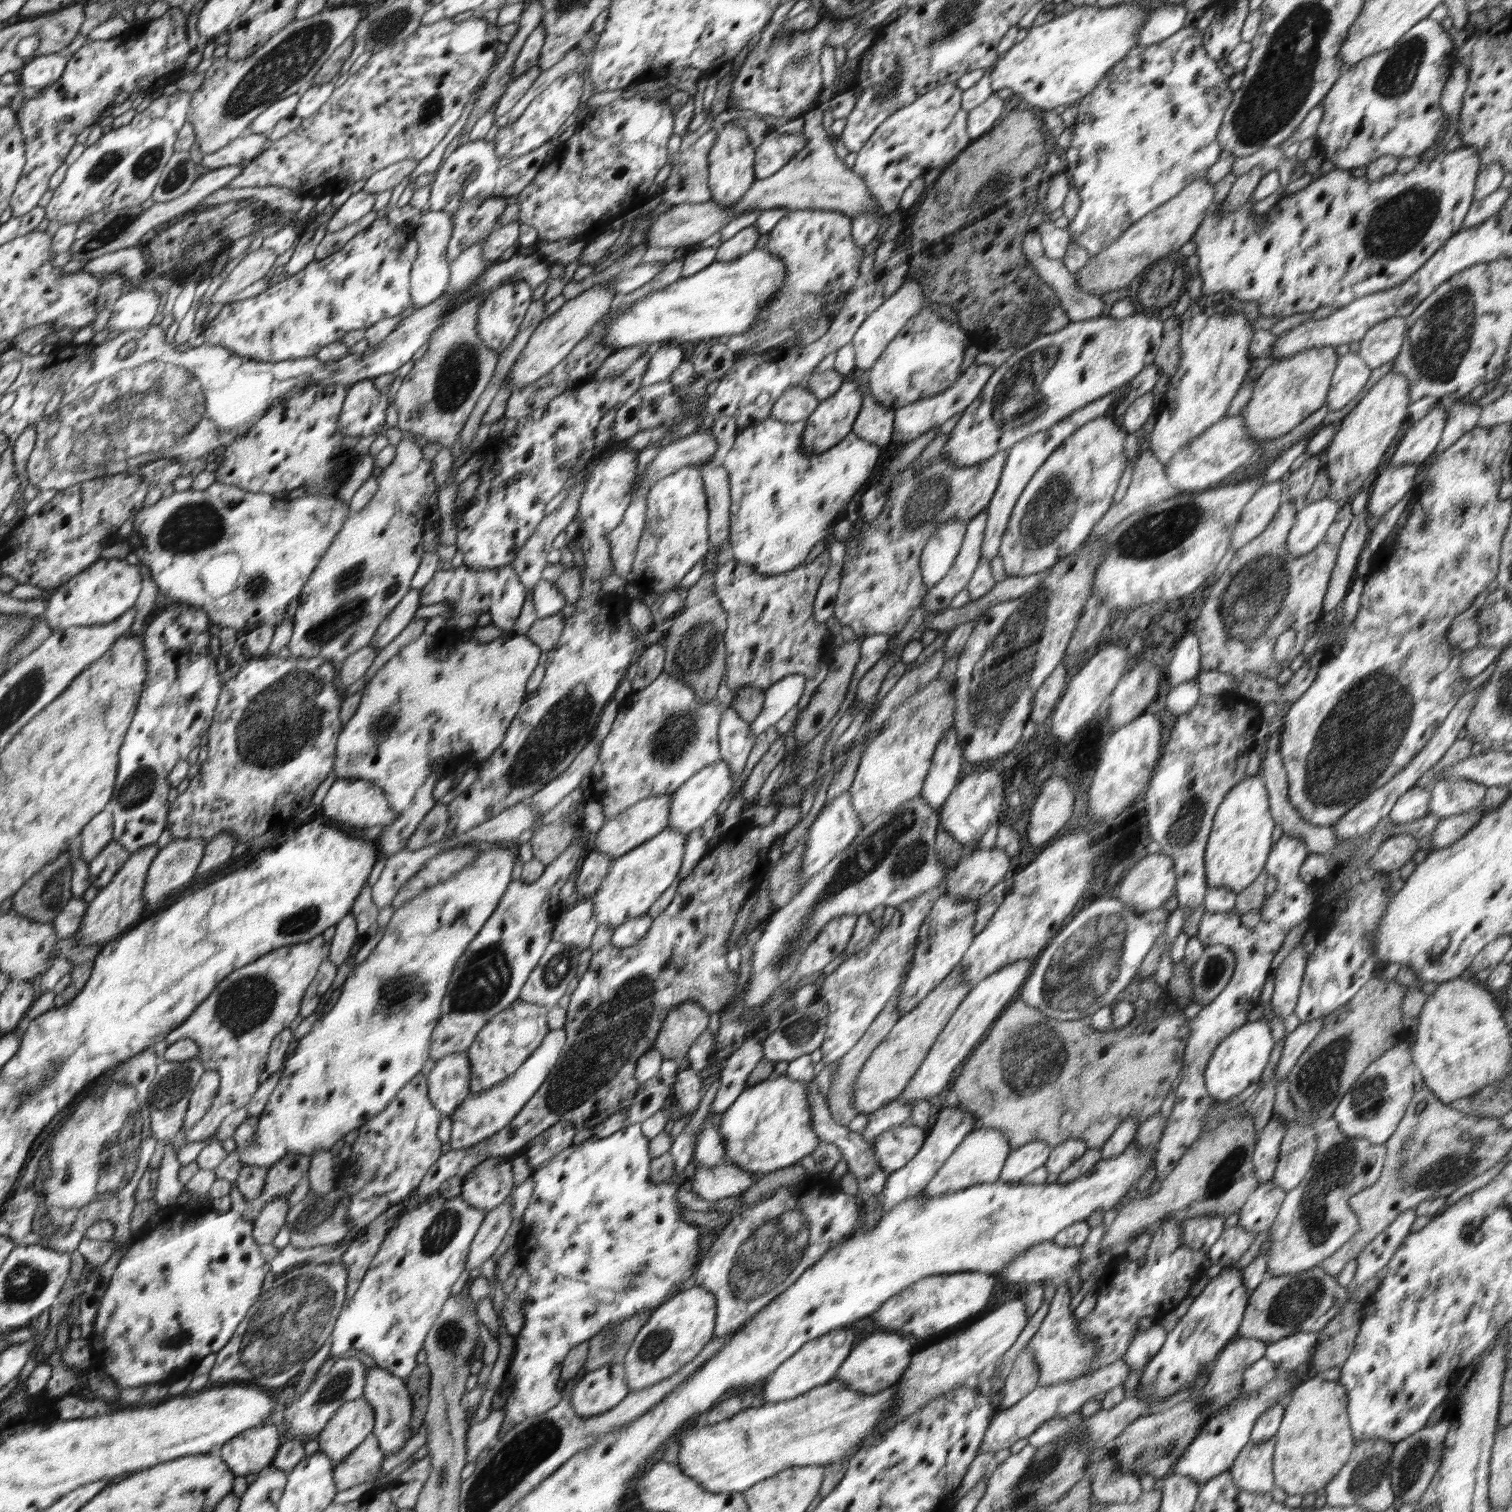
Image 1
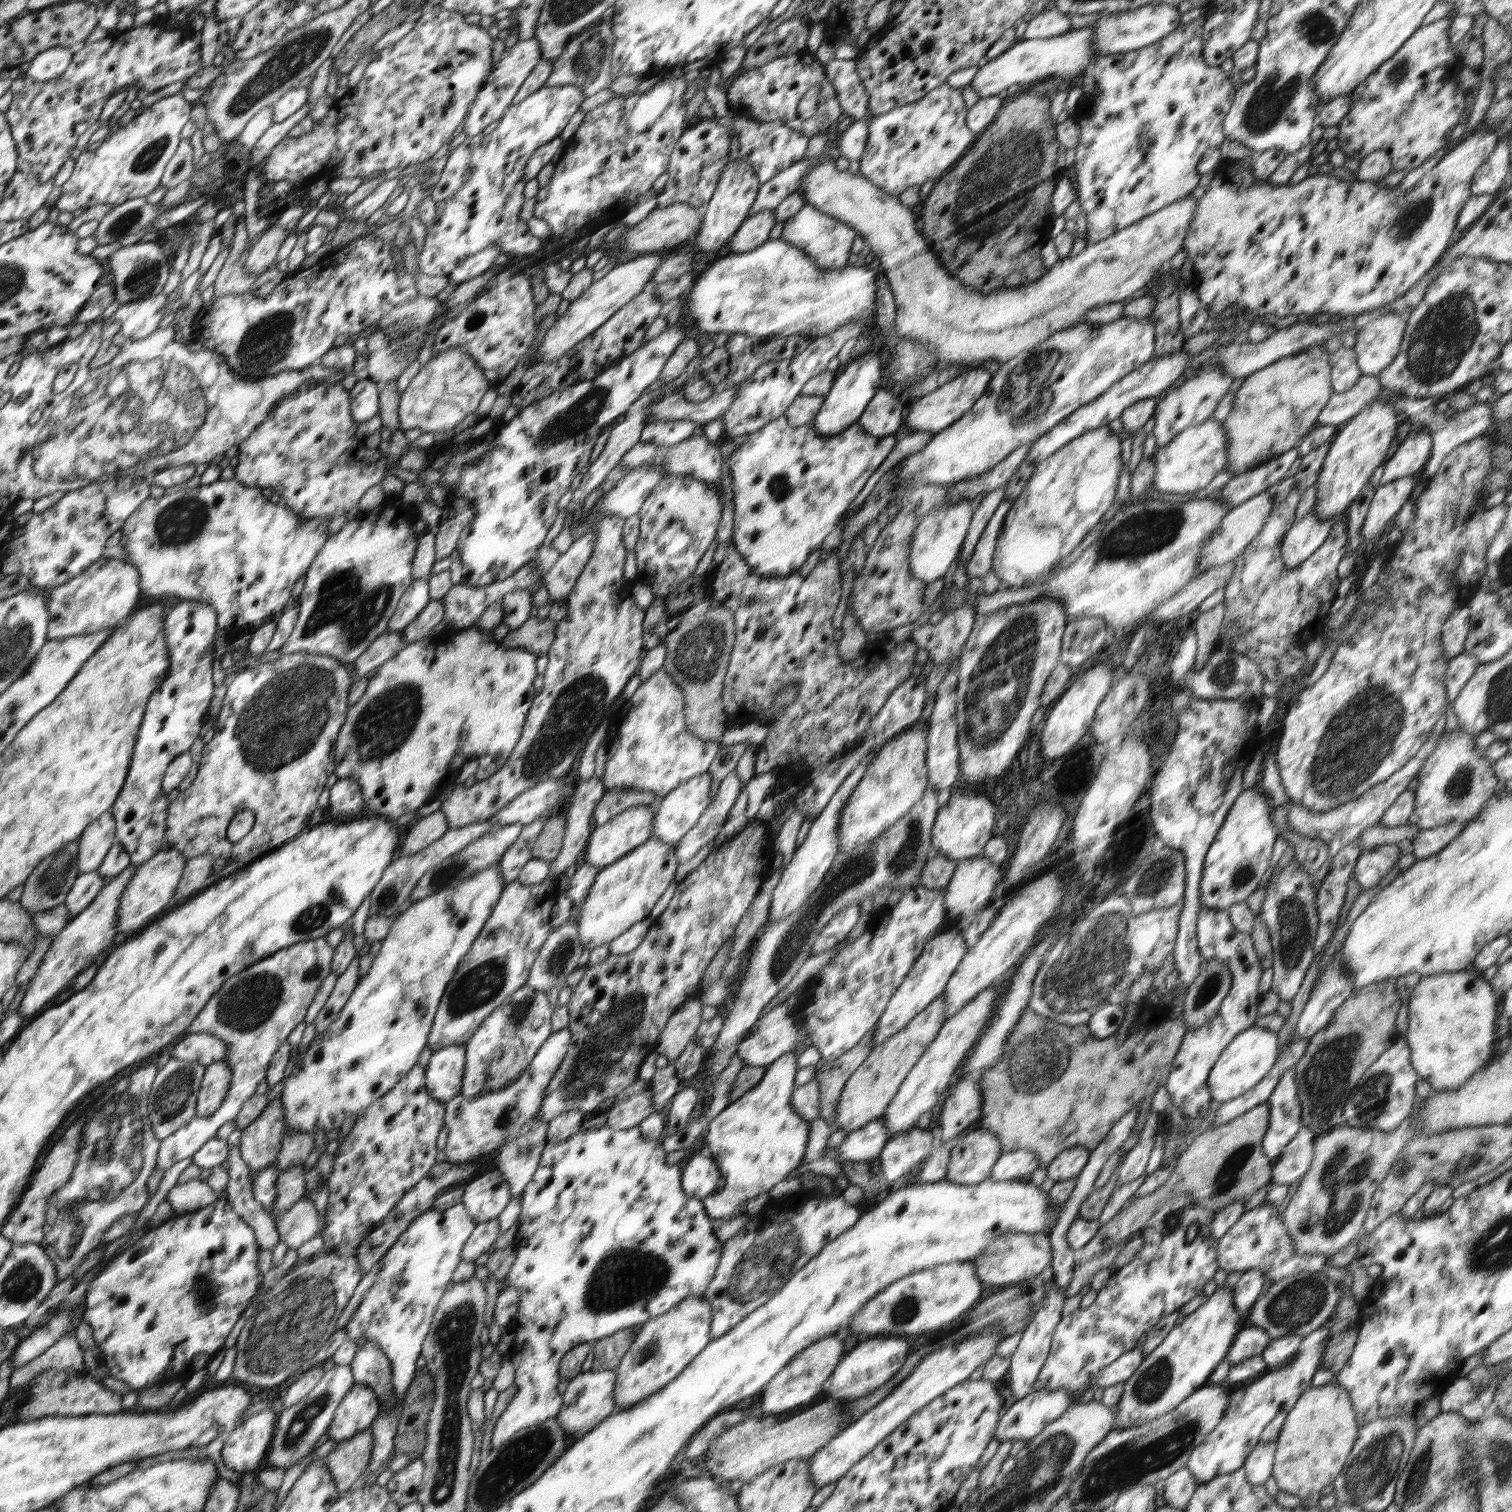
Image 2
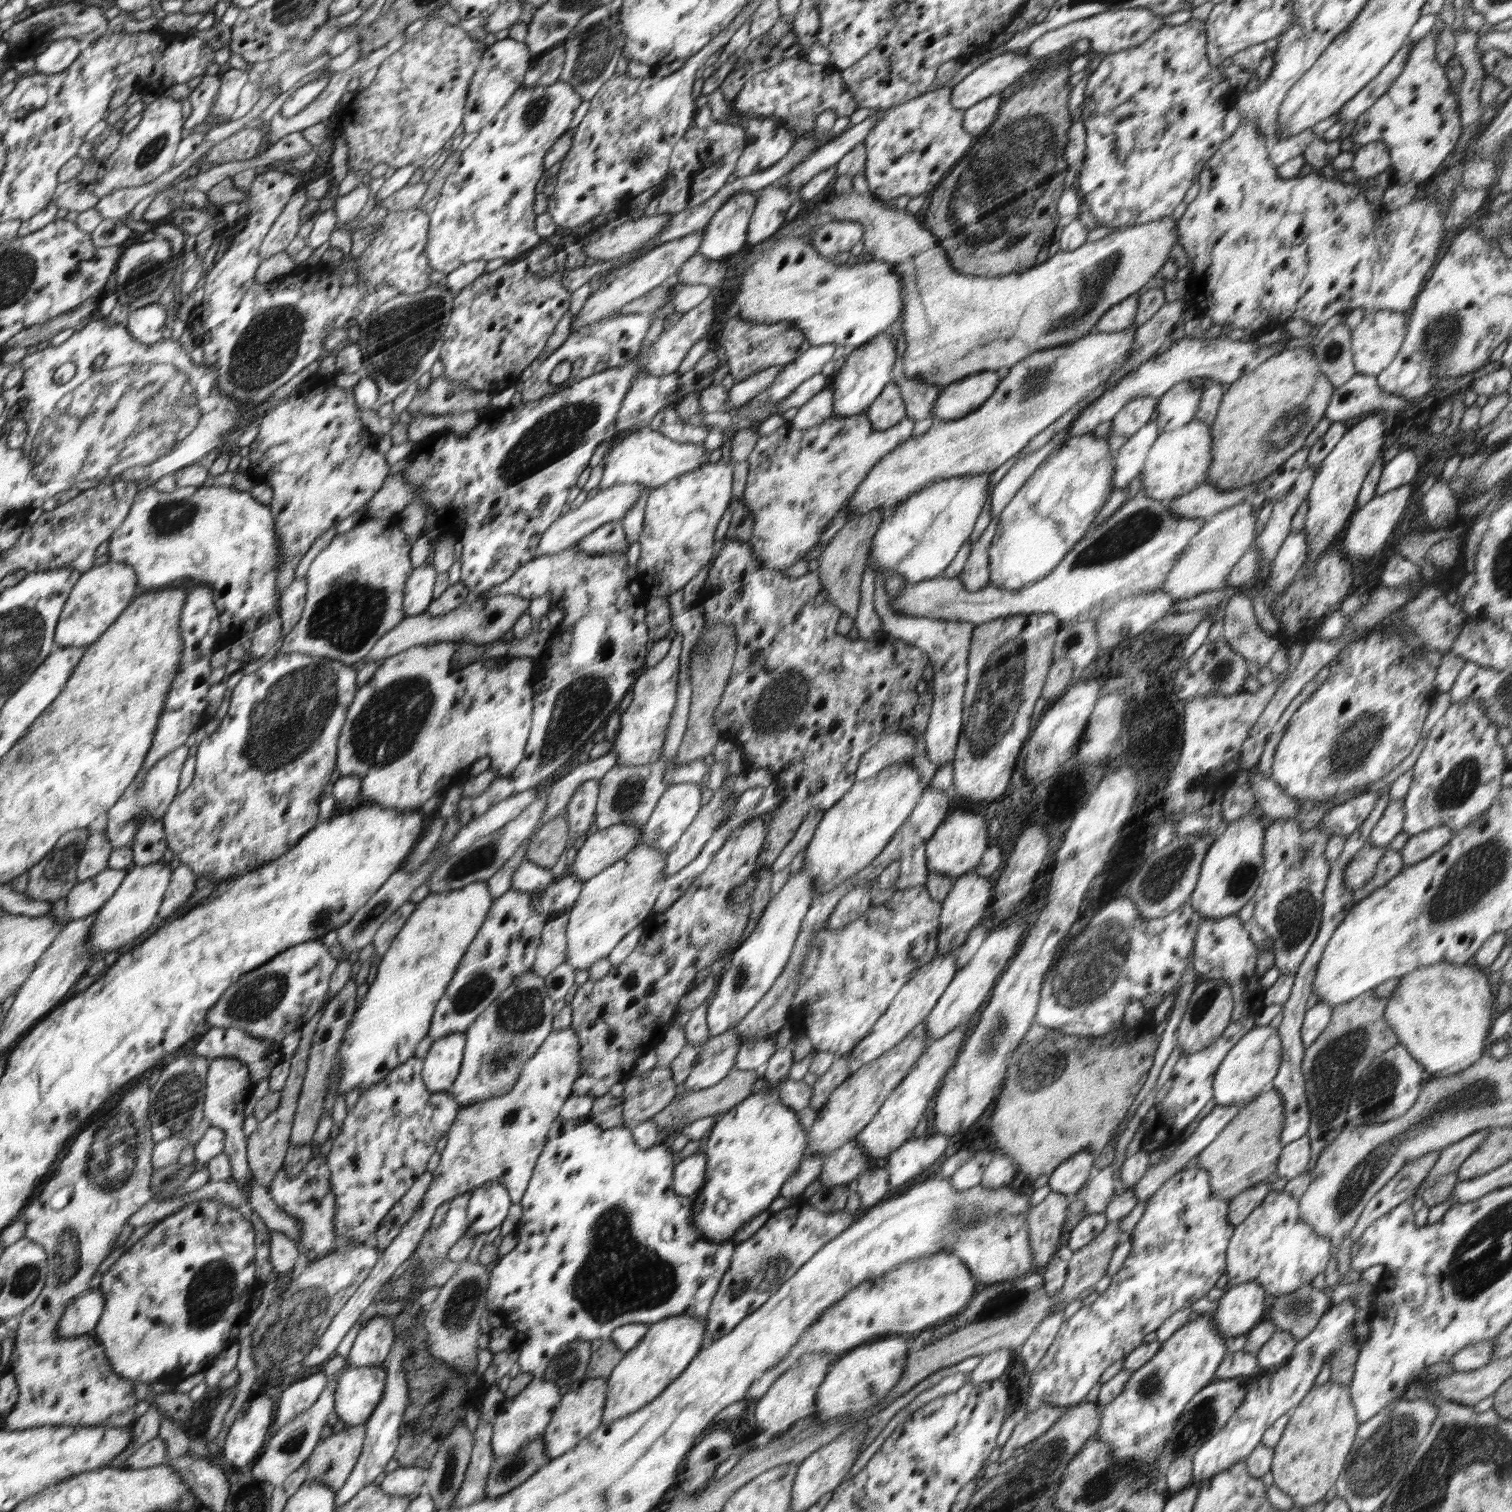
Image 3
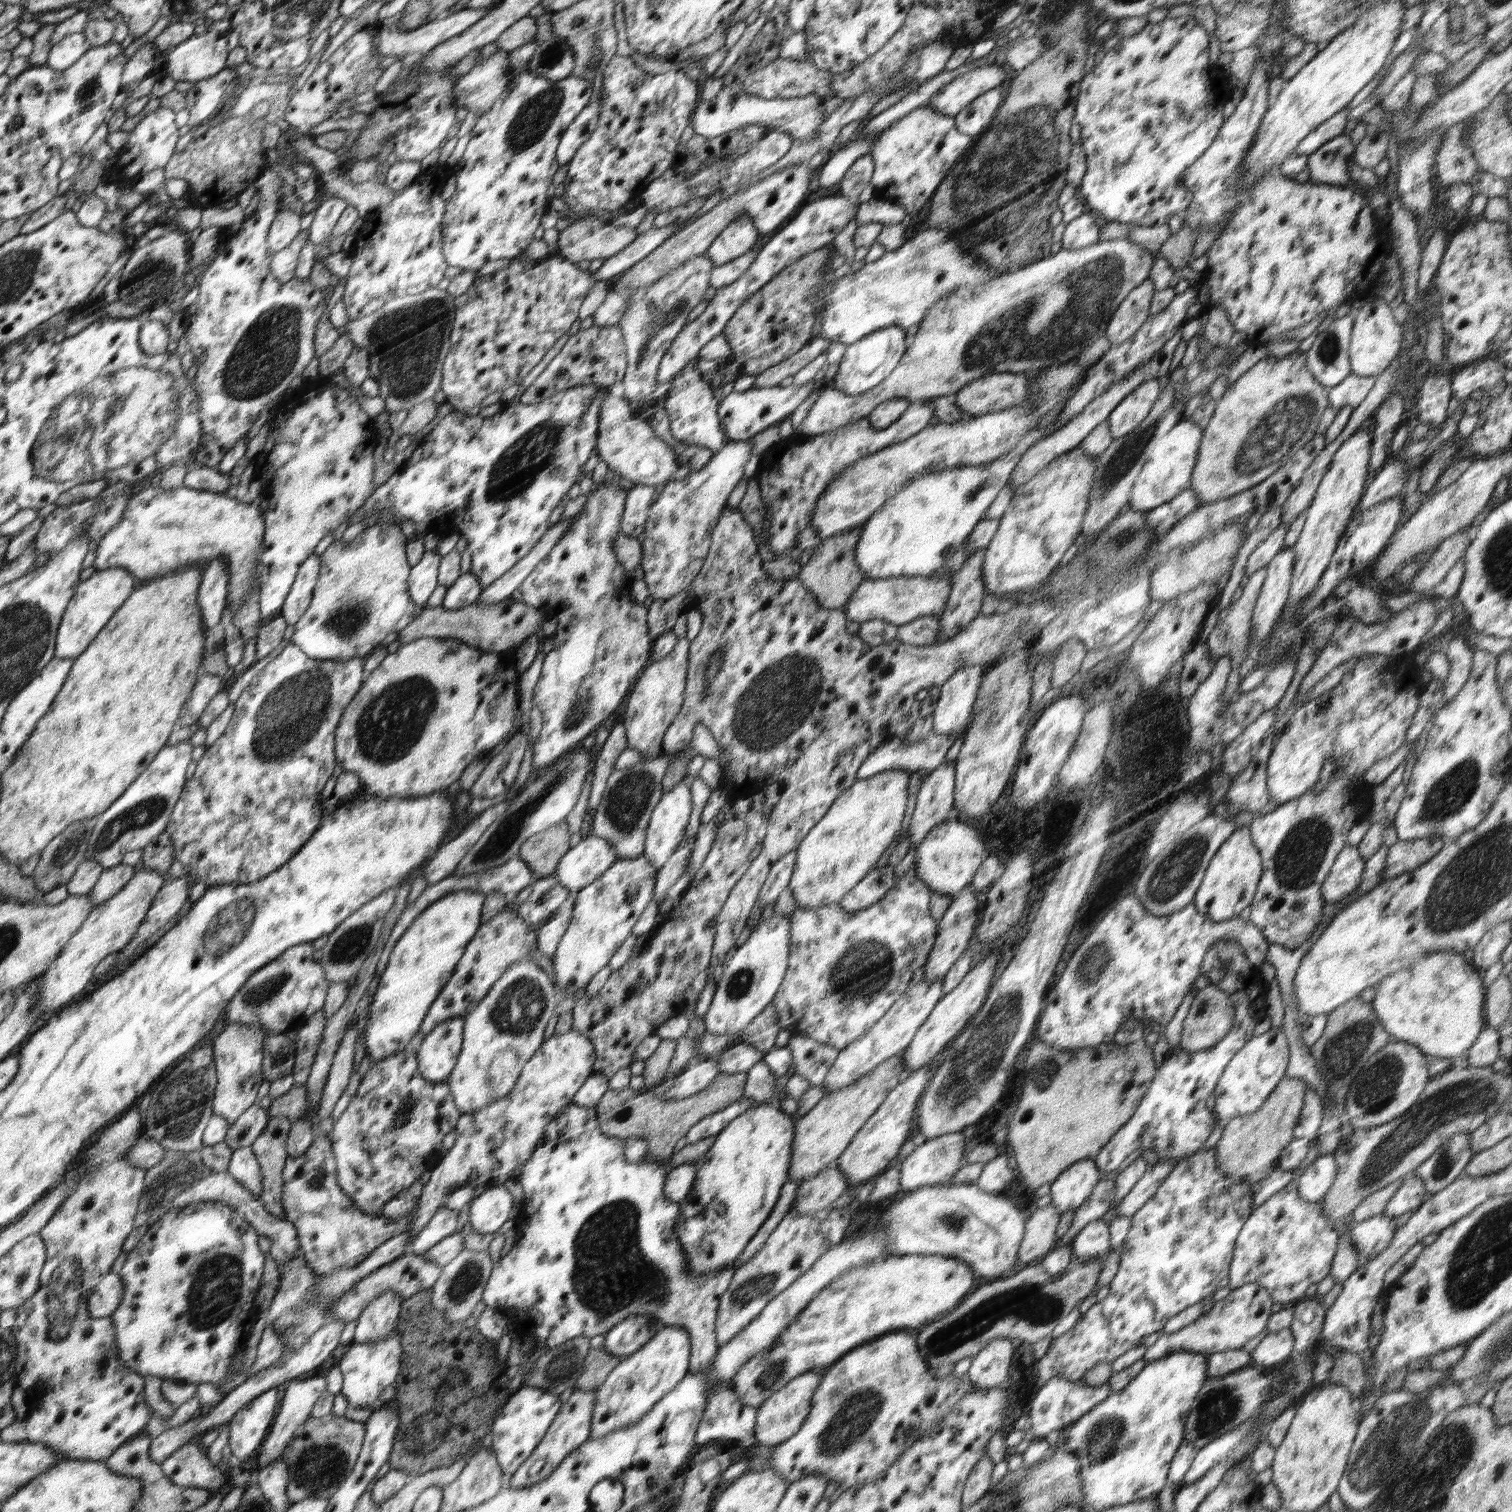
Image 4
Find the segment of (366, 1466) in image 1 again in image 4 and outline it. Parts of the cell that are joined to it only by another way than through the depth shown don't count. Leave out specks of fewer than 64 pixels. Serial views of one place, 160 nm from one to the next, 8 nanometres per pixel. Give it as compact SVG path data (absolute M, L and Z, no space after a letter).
M333 1412L323 1418L310 1417L302 1423L285 1453L289 1500L298 1502L311 1496L328 1499L336 1494L356 1466L361 1447L364 1446L365 1431L364 1423L348 1420L345 1416L336 1417Z

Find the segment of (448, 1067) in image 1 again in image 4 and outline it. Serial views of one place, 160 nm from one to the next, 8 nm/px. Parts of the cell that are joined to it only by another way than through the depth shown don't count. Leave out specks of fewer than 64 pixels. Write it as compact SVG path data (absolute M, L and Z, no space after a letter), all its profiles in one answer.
M451 1018L430 1031L418 1050L419 1069L426 1080L446 1081L457 1064L464 1043L464 1018Z

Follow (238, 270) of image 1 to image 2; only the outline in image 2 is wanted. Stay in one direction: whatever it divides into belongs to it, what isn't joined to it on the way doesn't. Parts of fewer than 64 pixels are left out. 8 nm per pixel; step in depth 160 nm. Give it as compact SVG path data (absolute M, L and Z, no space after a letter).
M279 225L267 228L252 245L244 258L244 270L248 274L262 274L276 260L281 242L295 230L286 230Z

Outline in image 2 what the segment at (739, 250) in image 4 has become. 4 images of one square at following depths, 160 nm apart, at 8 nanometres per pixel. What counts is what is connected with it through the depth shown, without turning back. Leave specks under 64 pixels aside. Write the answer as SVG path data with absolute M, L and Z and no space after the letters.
M736 159L734 162L728 161L721 174L720 182L702 214L702 227L697 234L696 251L718 252L722 246L729 244L729 240L733 238L752 210L761 189L761 182L748 161L742 159Z

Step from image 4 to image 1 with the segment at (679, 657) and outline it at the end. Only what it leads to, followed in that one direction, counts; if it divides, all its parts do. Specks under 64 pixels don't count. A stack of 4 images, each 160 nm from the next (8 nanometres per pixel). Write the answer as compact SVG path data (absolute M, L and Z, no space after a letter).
M663 670L649 686L632 692L628 701L630 703L624 712L624 722L610 729L610 734L601 742L598 760L591 770L588 788L591 789L591 798L602 805L605 822L642 799L666 793L671 795L699 770L720 760L717 730L725 710L718 699L697 702L696 693L690 685Z

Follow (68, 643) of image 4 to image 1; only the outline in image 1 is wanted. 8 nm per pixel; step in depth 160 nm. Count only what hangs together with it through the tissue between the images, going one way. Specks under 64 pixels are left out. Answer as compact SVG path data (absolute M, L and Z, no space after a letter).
M103 558L58 587L42 589L18 582L9 596L18 600L41 598L44 602L48 602L42 617L47 620L54 632L68 627L89 627L116 620L134 607L134 602L140 594L140 584L142 576L137 565L130 565L125 559Z

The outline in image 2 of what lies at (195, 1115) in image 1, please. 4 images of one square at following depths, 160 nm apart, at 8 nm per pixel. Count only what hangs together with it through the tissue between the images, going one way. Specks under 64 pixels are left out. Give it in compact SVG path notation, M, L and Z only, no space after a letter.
M223 1060L205 1067L206 1080L201 1080L202 1096L197 1096L198 1117L210 1116L221 1106L233 1078L233 1069Z

